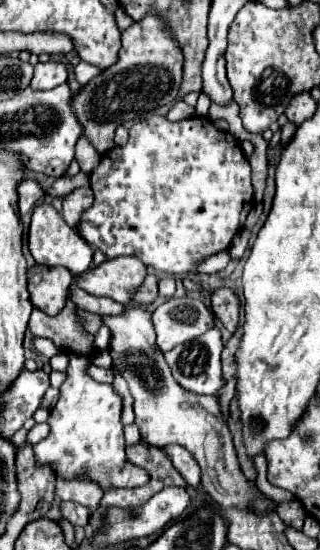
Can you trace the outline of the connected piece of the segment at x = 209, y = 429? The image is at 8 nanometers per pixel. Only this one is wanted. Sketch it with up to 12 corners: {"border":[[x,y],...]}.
{"border":[[151,314],[103,316],[151,446],[179,444],[223,508],[277,510],[239,468],[215,396],[183,390]]}

